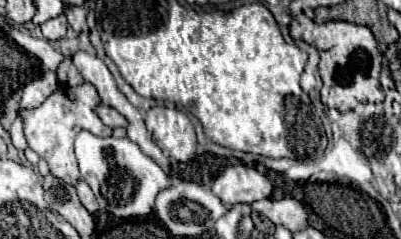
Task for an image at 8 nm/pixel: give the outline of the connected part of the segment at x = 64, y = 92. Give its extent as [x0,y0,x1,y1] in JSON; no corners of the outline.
[18,83,112,185]

